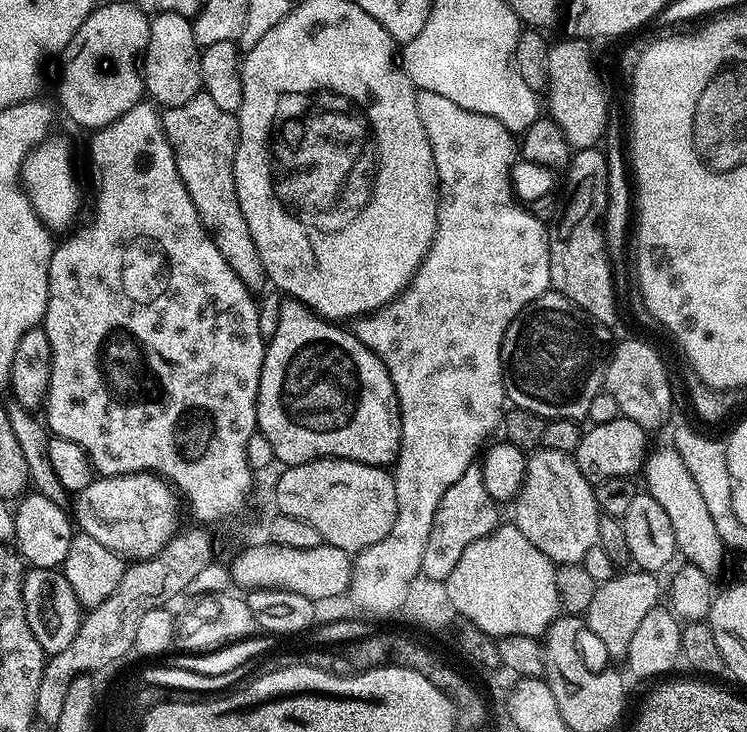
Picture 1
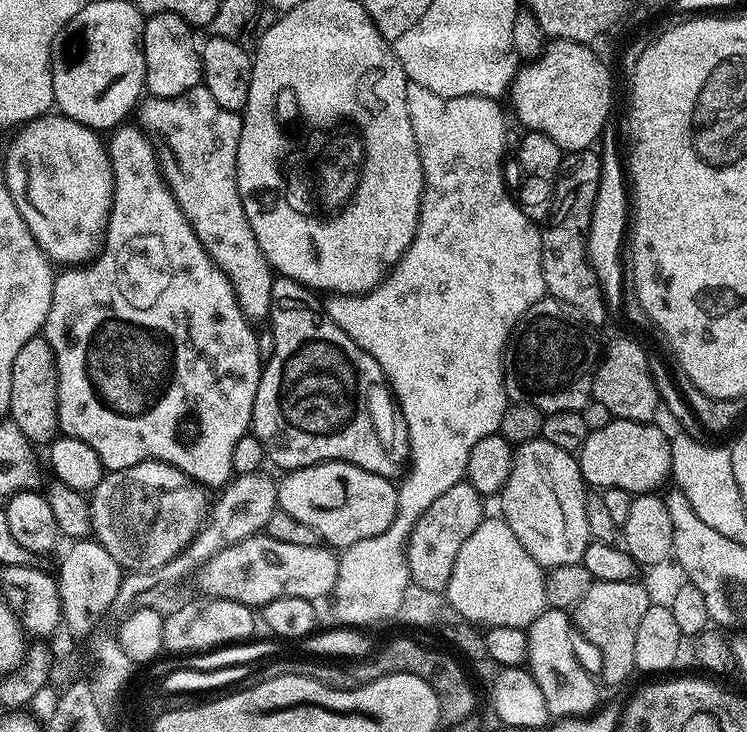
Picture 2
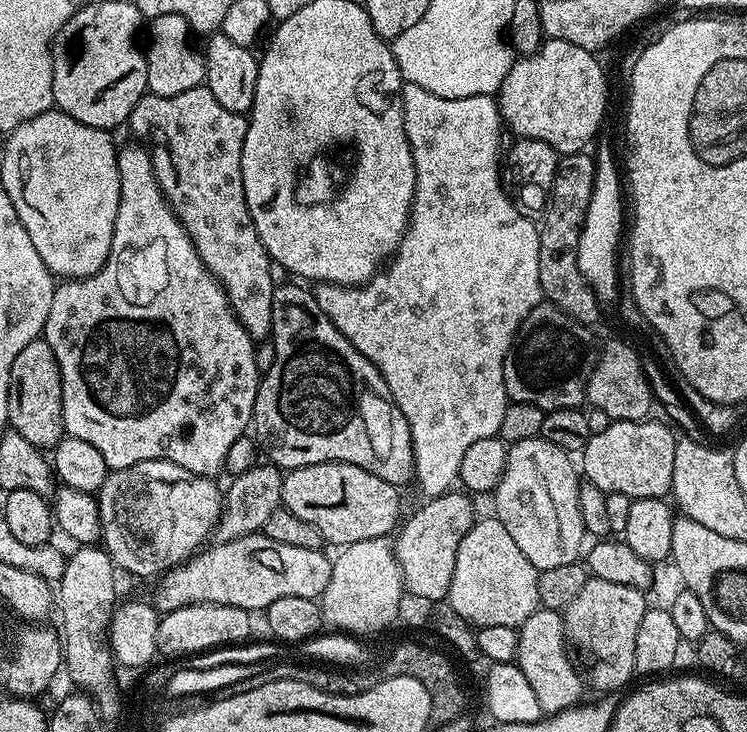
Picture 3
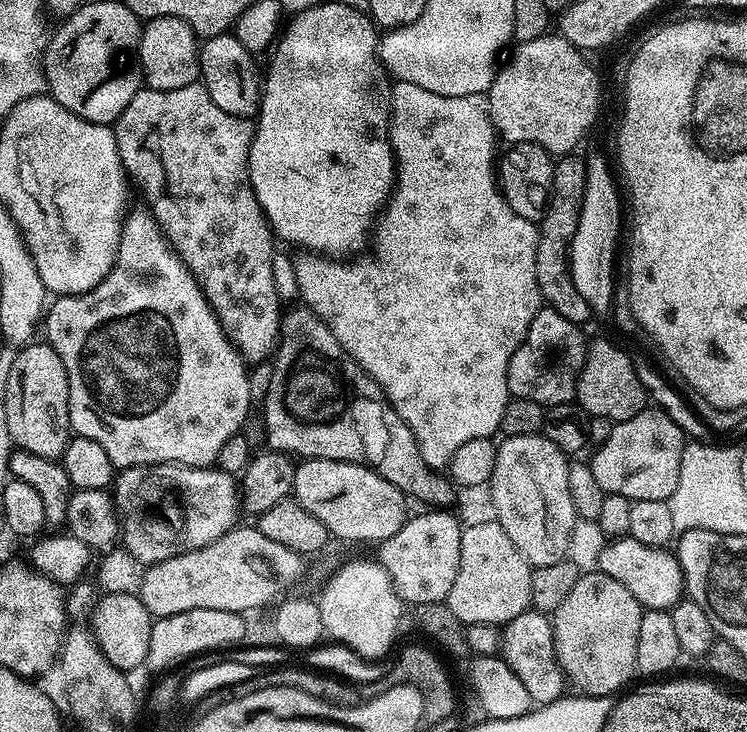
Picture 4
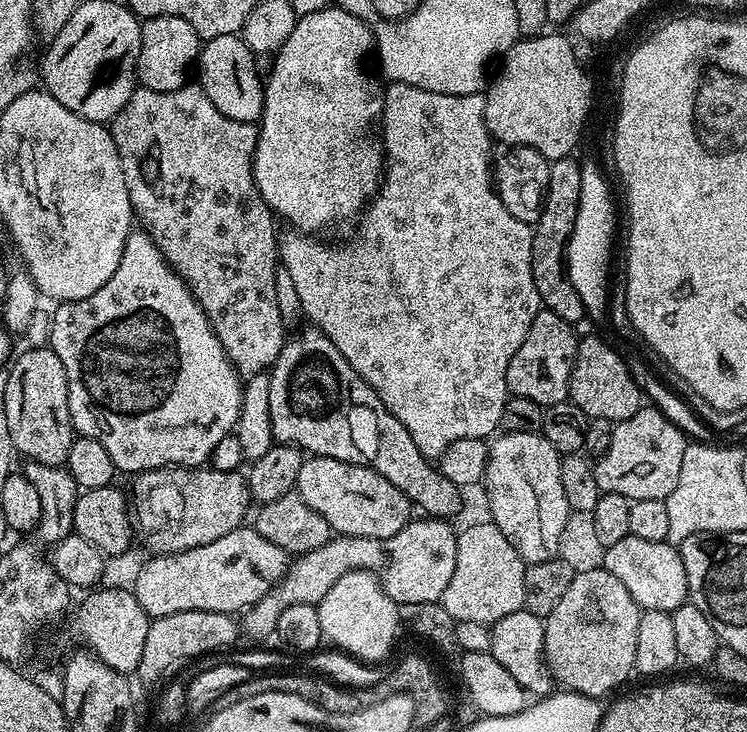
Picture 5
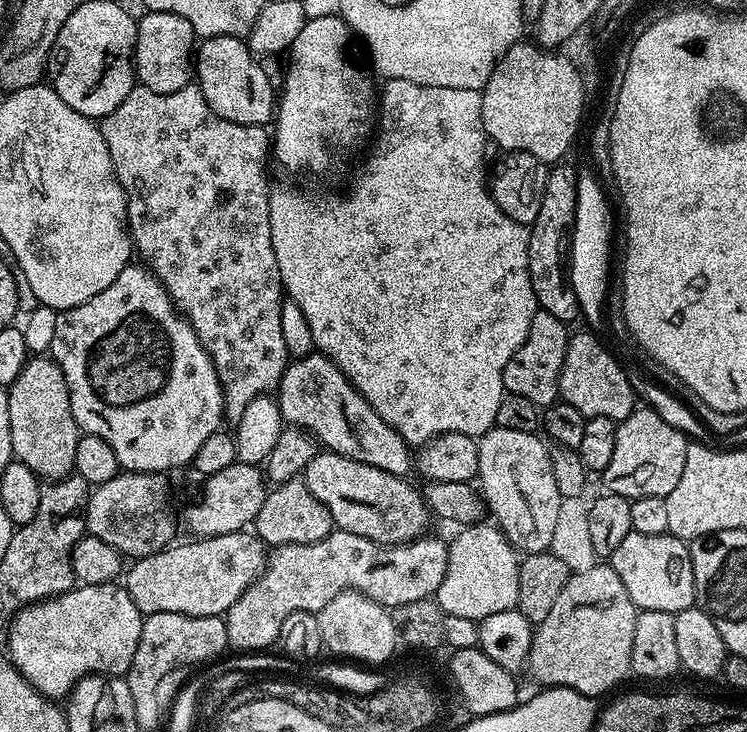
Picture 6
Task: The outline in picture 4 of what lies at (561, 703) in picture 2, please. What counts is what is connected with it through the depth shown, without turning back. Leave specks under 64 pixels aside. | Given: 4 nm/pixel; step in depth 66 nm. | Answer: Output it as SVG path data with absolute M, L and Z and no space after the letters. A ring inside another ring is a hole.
M529 610L518 614L518 618L503 625L502 658L510 666L510 670L518 674L522 686L526 686L533 705L554 703L555 700L565 695L566 677L556 657L552 621L545 613Z

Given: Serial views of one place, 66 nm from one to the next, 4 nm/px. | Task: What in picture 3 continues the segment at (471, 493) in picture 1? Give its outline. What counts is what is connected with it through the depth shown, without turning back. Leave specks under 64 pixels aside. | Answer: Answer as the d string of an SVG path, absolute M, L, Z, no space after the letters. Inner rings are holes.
M449 490L442 496L425 499L425 504L408 521L403 521L404 529L402 524L400 537L394 540L396 560L400 563L400 576L404 579L405 589L433 602L443 601L447 597L454 578L458 546L474 523L473 497L456 491Z

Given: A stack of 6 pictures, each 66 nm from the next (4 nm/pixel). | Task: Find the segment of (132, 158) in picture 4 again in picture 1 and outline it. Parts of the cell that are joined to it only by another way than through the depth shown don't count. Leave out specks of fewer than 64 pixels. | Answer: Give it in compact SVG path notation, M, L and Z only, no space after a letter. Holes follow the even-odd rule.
M201 94L190 98L190 102L182 102L182 106L163 109L160 125L172 147L180 181L186 186L190 202L194 202L194 210L218 246L222 258L230 262L230 270L242 278L247 288L264 288L266 277L262 258L258 258L258 246L254 246L250 226L246 226L246 218L242 218L242 206L238 206L234 186L232 163L240 137L237 113L222 110L214 103L214 98Z

